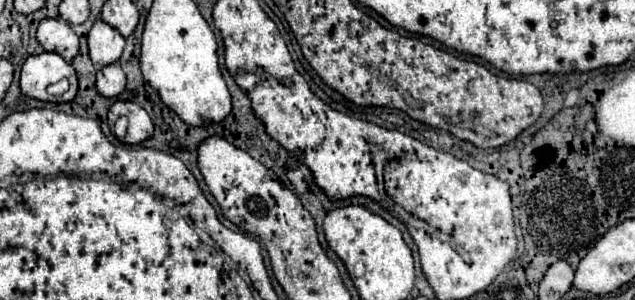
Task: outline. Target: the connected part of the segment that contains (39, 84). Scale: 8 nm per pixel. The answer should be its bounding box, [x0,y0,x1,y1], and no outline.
[20,52,78,102]

